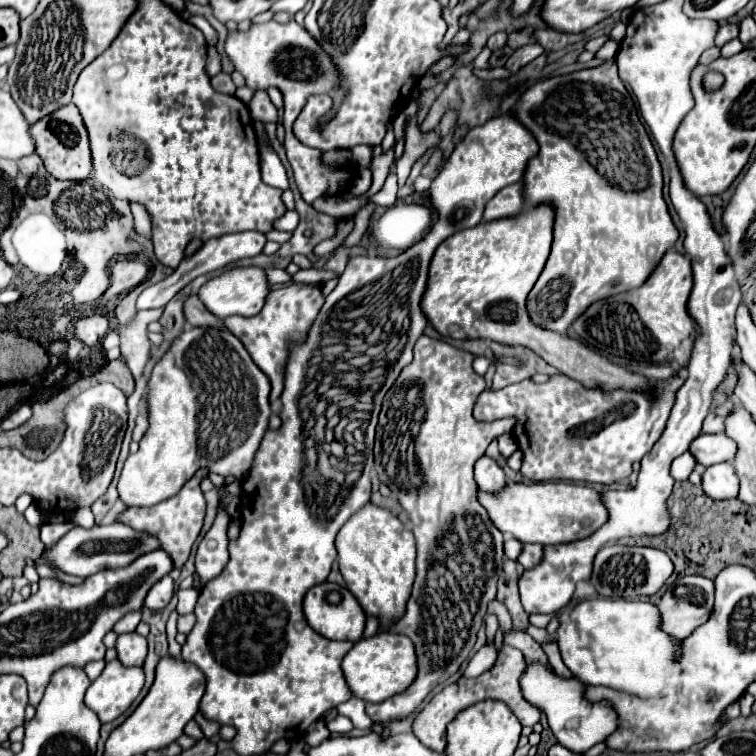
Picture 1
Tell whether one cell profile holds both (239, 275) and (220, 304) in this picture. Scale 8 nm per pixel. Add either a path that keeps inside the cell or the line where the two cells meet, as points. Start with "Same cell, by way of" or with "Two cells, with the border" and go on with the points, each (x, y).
Same cell, by way of (213, 300)

